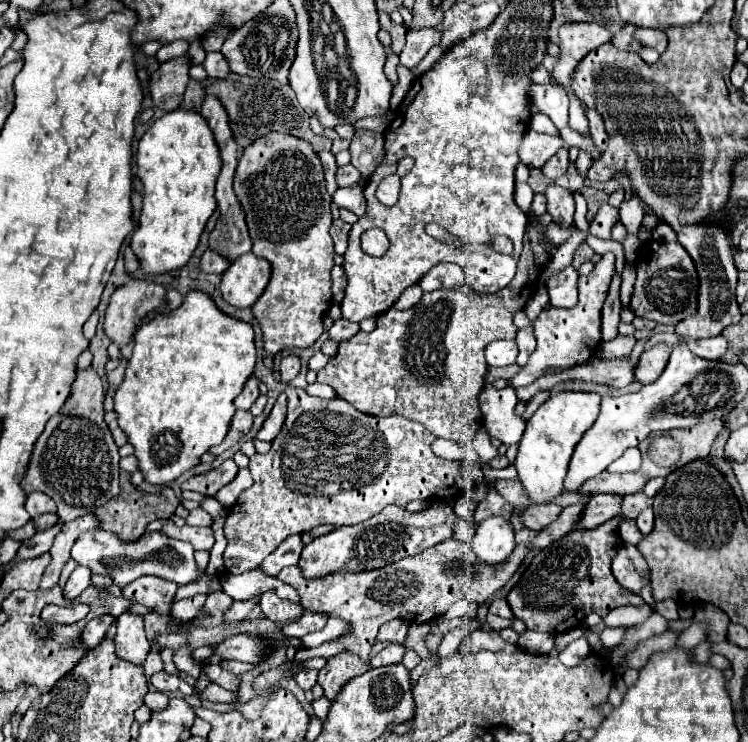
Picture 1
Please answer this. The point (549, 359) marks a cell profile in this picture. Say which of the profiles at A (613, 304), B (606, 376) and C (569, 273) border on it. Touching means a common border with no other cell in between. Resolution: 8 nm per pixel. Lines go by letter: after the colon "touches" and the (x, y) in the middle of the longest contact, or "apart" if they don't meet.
A: touches (602, 306)
B: touches (554, 371)
C: touches (573, 305)

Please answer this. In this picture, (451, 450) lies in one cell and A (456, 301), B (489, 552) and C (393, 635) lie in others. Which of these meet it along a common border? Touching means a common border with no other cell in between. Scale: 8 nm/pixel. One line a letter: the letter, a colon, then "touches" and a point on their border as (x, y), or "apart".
A: touches (453, 440)
B: apart
C: apart

